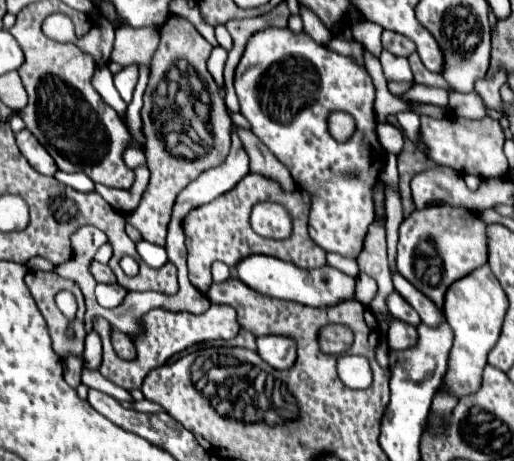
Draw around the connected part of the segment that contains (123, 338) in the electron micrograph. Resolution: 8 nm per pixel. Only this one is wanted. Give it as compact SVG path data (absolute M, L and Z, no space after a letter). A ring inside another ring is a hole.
M112 326L112 346L114 346L114 350L118 352L118 356L123 359L132 360L136 356L134 344L132 344L130 336L124 334L124 332L120 332L120 330L114 328L114 326Z

